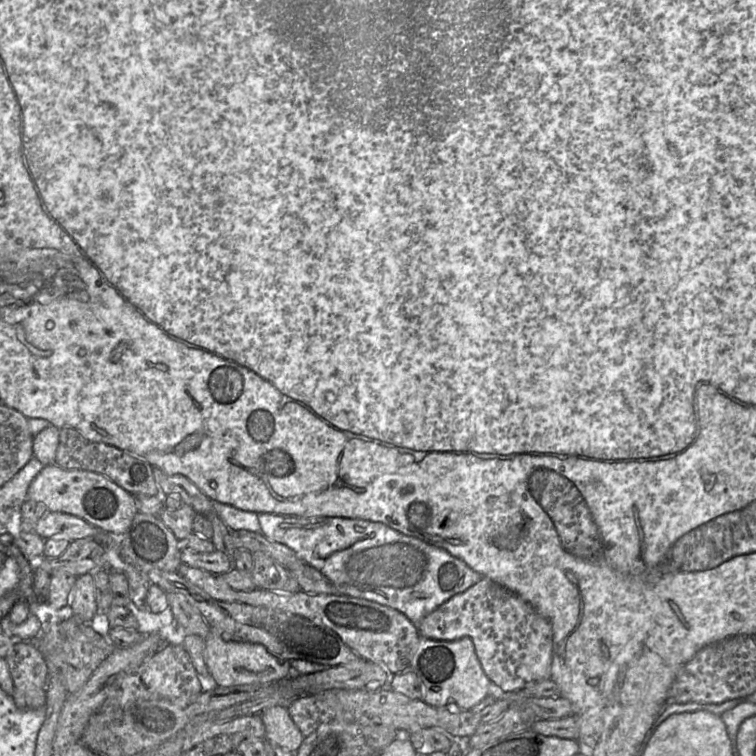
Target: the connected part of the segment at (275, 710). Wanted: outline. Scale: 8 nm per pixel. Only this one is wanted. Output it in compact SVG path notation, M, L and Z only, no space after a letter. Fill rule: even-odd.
M273 706L261 714L265 726L265 741L296 752L304 736L293 722L286 707Z

